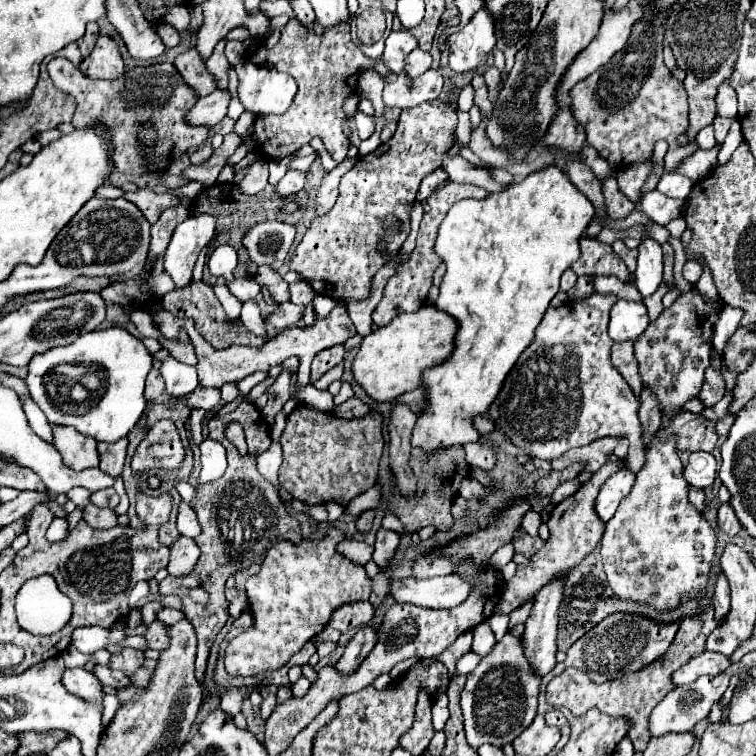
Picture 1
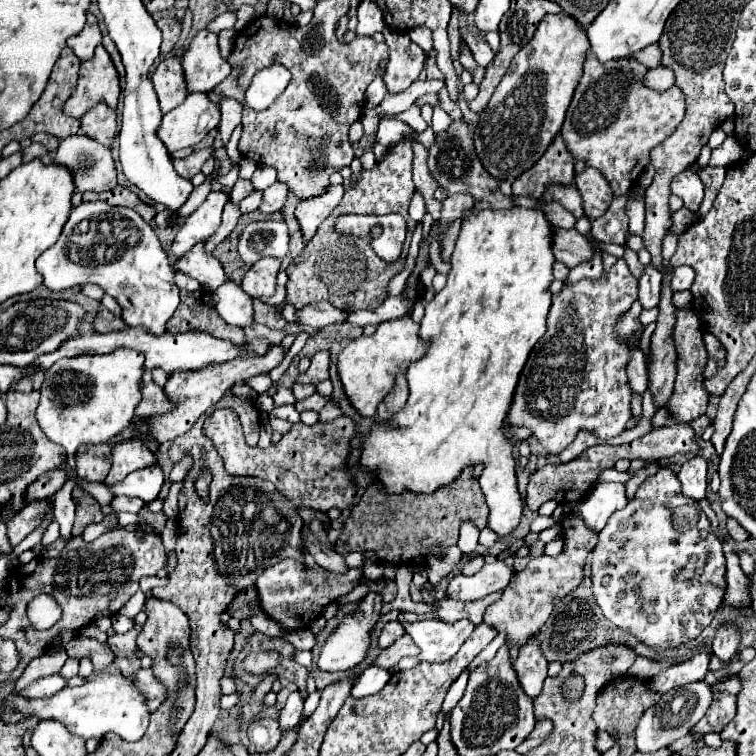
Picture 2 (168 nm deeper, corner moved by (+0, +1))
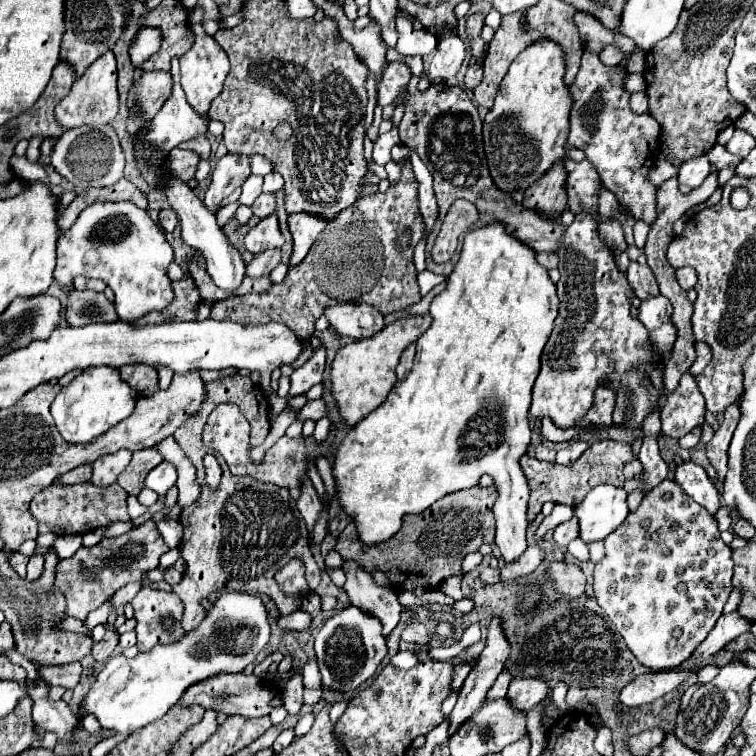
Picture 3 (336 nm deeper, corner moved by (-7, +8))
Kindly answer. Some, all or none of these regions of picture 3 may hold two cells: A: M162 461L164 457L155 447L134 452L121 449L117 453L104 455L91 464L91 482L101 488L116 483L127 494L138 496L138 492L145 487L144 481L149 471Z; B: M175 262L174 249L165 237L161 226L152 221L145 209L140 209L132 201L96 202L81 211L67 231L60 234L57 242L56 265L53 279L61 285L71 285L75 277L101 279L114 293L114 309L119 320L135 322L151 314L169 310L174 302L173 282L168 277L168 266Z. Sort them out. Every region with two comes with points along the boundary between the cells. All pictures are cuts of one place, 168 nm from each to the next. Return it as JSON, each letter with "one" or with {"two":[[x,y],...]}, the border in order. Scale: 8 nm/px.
{"A":{"two":[[133,452],[129,463],[116,477],[115,482]]},"B":"one"}

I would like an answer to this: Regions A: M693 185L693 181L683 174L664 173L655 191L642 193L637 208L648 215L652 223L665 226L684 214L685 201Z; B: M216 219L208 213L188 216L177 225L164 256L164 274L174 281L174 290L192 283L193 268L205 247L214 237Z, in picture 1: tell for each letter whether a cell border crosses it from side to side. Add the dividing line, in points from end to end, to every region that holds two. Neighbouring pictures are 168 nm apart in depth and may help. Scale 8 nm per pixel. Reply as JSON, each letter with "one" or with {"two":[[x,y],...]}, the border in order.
{"A":{"two":[[656,190],[669,197],[684,201]]},"B":"one"}

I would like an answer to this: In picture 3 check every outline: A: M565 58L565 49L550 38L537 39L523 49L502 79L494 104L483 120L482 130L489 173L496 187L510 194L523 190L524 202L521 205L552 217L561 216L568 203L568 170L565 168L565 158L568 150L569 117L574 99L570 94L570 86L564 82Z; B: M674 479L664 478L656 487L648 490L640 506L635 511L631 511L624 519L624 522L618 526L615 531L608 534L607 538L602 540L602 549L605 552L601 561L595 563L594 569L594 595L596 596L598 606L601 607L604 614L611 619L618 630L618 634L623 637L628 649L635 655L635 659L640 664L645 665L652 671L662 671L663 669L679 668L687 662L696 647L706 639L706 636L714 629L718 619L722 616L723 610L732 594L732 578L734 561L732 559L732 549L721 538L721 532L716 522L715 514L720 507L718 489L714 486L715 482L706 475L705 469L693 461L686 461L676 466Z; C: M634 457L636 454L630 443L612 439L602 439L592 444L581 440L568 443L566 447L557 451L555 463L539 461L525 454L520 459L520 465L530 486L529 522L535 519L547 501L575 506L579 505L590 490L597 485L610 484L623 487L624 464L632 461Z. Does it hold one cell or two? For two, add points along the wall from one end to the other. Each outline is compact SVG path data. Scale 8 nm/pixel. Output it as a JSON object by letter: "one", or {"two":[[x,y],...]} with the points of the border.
{"A":{"two":[[564,158],[556,160],[523,190]]},"B":{"two":[[674,478],[675,482],[693,500],[714,515]]},"C":{"two":[[591,444],[570,464],[555,462]]}}

